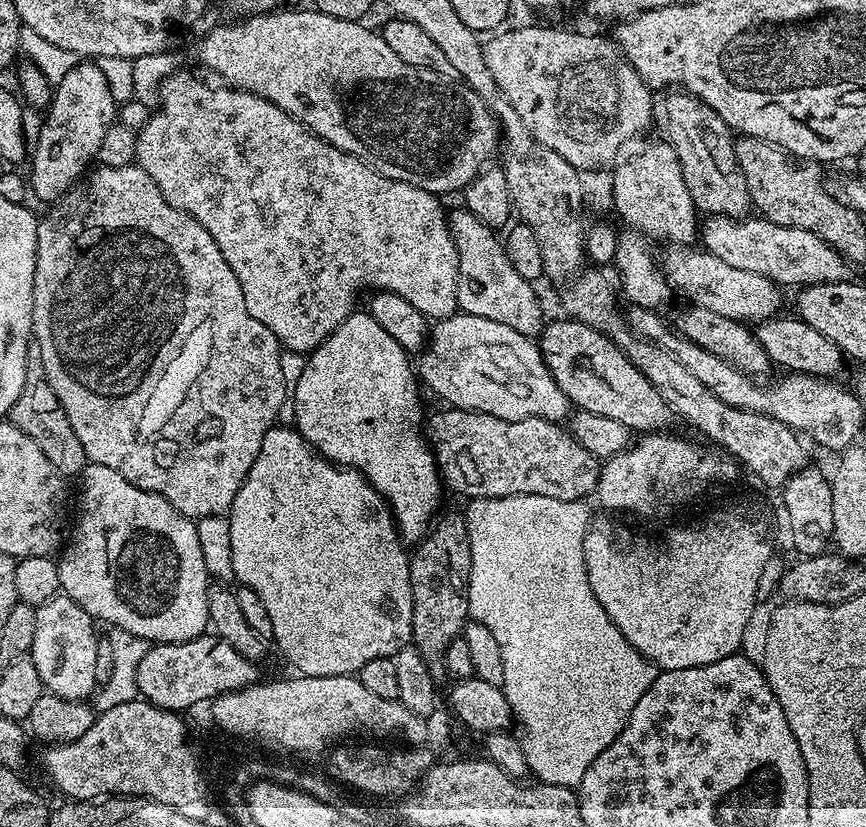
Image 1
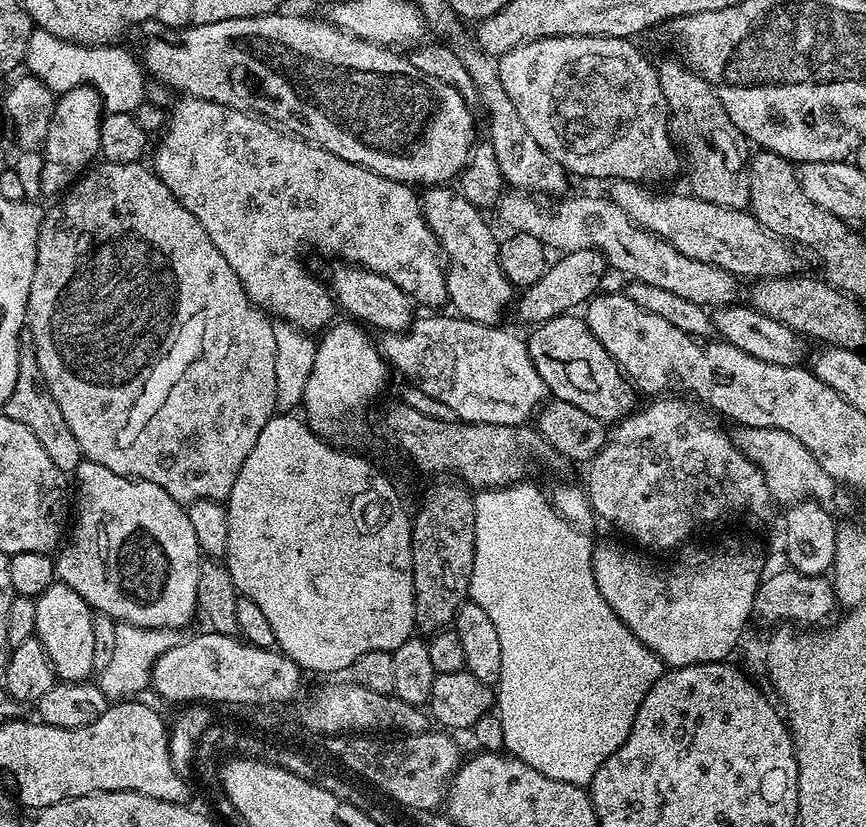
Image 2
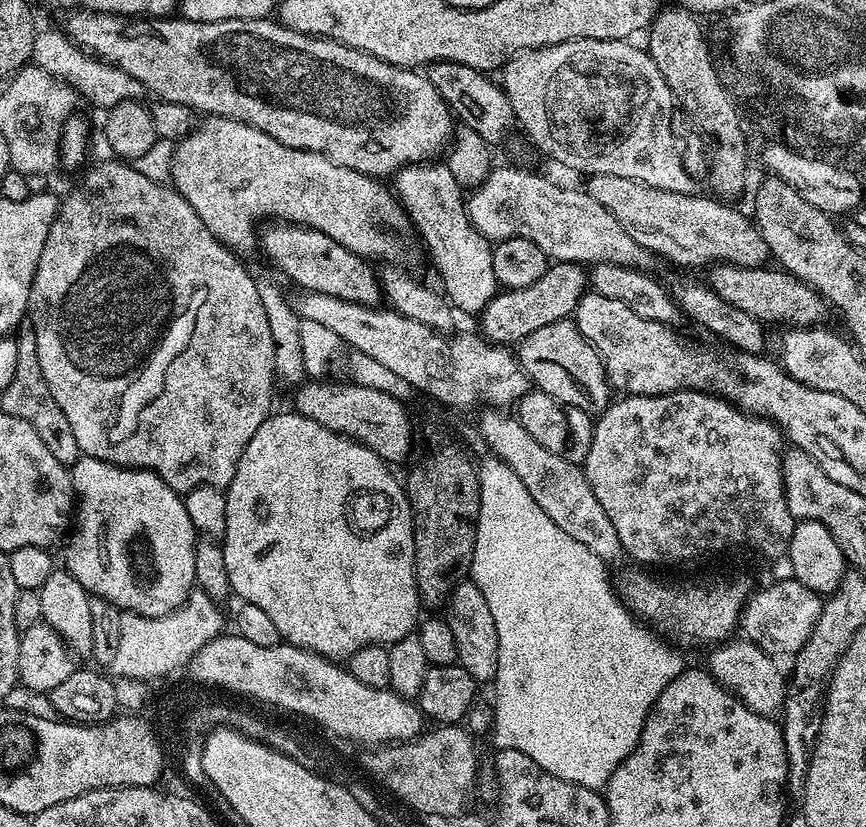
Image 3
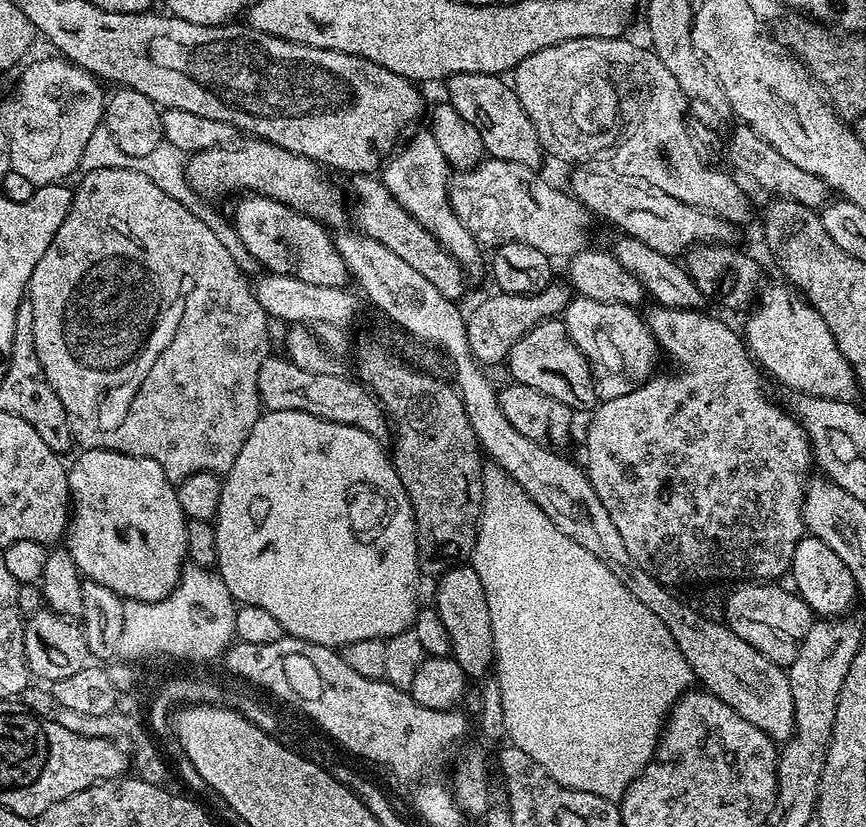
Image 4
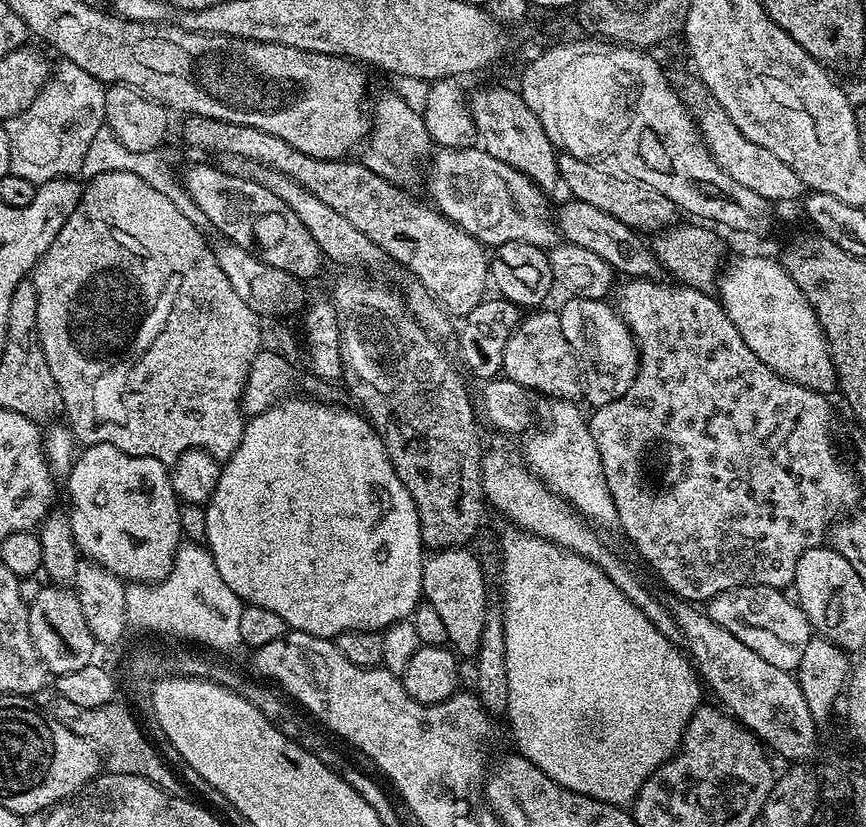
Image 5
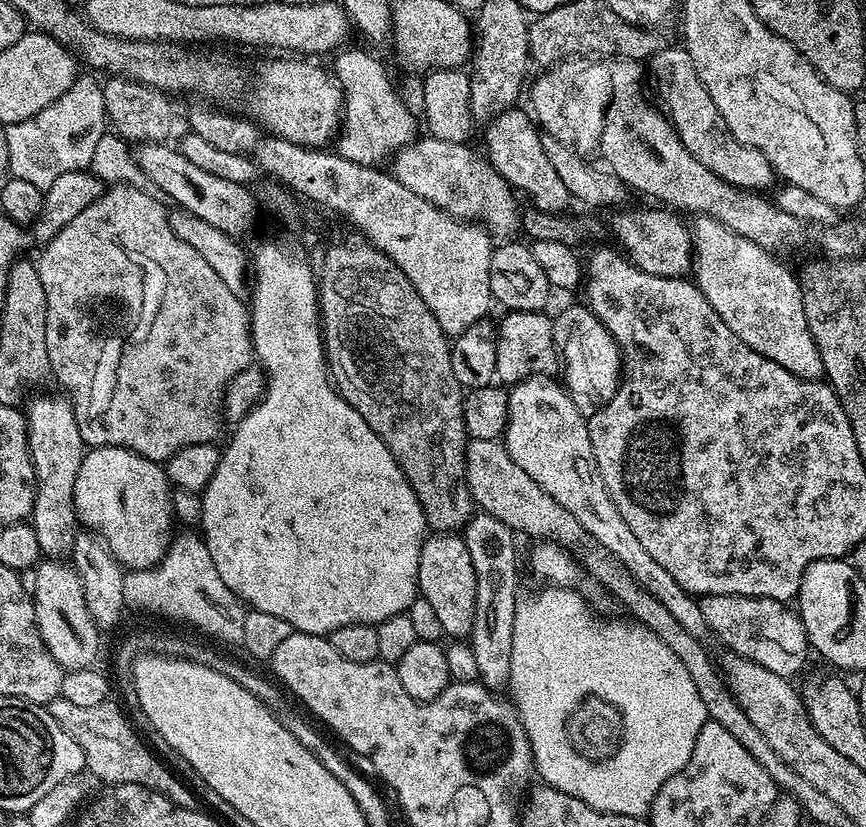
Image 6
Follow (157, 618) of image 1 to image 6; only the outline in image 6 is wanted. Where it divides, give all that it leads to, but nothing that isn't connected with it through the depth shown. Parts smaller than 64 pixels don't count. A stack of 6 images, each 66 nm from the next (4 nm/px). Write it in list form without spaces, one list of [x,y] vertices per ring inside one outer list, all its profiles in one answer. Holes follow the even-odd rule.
[[[92,446],[85,451],[74,482],[74,506],[79,523],[99,536],[125,569],[150,568],[160,563],[170,543],[168,531],[174,525],[172,497],[165,469],[128,448]]]

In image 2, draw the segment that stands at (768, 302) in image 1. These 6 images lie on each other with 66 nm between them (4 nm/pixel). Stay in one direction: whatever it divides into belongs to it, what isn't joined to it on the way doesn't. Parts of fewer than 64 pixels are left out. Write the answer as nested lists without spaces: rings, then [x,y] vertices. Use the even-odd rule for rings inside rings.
[[[508,190],[494,205],[494,213],[512,232],[534,234],[545,248],[557,253],[593,248],[606,258],[609,269],[621,272],[629,281],[646,282],[650,286],[662,286],[678,298],[686,298],[695,304],[703,304],[709,310],[724,308],[737,303],[741,281],[726,270],[710,262],[698,262],[688,258],[661,236],[639,228],[607,195],[572,196],[560,205],[543,204],[543,199],[519,190]]]

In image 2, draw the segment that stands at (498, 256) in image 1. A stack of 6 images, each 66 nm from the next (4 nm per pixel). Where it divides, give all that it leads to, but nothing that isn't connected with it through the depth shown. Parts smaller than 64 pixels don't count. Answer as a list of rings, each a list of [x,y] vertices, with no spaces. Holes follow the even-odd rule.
[[[432,186],[423,193],[422,207],[430,230],[440,243],[440,251],[446,261],[446,286],[451,307],[465,320],[479,324],[499,325],[504,311],[509,311],[514,300],[512,283],[502,274],[498,262],[500,240],[484,221],[485,213],[476,208],[459,190],[452,186]]]

